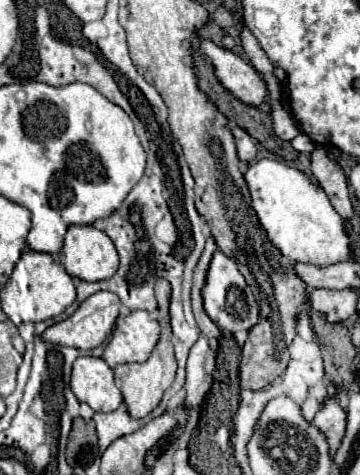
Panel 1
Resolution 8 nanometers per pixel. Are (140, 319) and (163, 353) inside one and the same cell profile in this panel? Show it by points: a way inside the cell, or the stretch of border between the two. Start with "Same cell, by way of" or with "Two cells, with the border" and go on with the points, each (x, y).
Two cells, with the border (113, 369), (116, 368), (116, 366), (119, 366), (120, 364), (142, 363), (148, 360), (148, 358), (150, 358), (161, 336), (161, 326), (155, 317)

